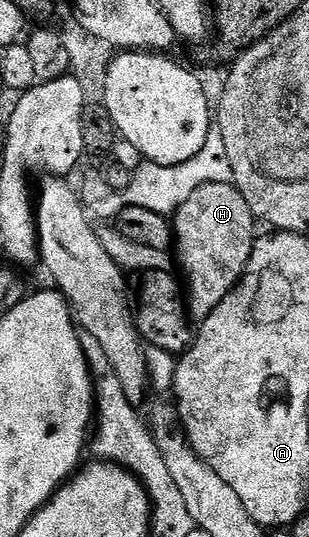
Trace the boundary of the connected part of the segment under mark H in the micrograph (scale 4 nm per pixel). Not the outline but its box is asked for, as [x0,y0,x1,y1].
[172,183,255,323]

